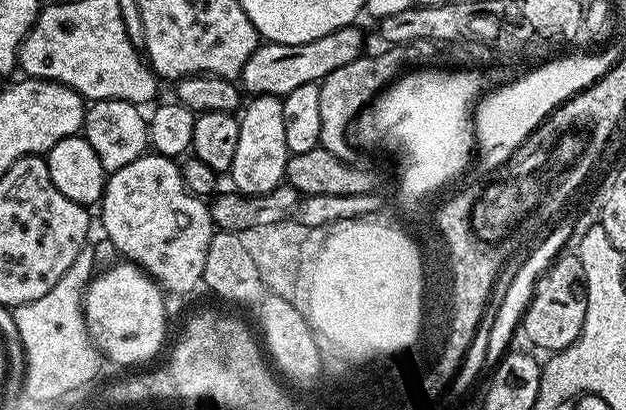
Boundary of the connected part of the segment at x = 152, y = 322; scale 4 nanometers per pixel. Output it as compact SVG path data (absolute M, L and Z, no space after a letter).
M131 261L119 262L109 271L101 270L83 292L84 323L105 360L113 359L124 367L131 363L151 364L164 343L164 330L168 327L164 316L166 295L147 271Z

